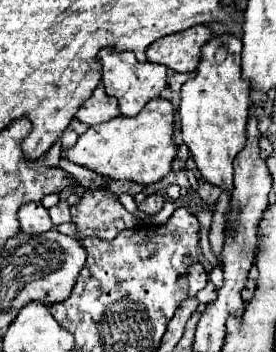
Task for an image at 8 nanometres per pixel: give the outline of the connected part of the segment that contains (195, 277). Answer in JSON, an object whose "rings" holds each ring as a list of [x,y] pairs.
{"rings":[[[197,262],[197,264],[191,264],[191,266],[189,266],[187,280],[189,280],[189,296],[195,296],[201,288],[205,288],[205,284],[207,284],[207,280],[209,280],[209,274],[207,274],[205,268]]]}

